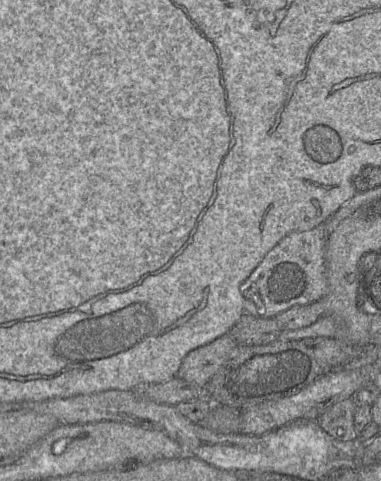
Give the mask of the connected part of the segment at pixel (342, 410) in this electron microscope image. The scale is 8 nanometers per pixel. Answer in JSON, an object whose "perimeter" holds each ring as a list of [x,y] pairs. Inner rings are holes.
{"perimeter":[[[353,399],[336,402],[322,412],[316,419],[323,430],[339,441],[352,441],[358,439],[354,427],[354,412],[356,403]]]}

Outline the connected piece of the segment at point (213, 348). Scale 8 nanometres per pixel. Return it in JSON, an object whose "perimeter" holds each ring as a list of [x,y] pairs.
{"perimeter":[[[229,333],[190,351],[183,359],[177,377],[198,385],[207,385],[213,375],[233,357],[240,347]]]}

